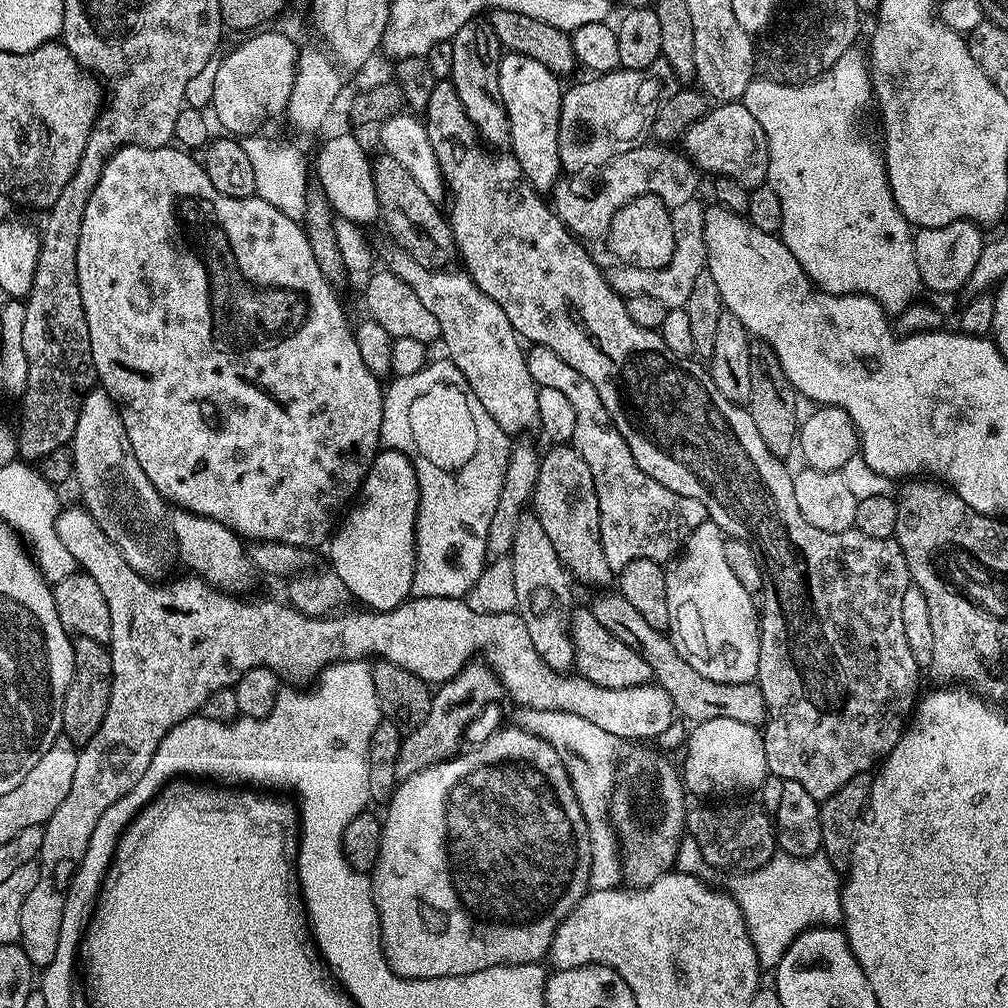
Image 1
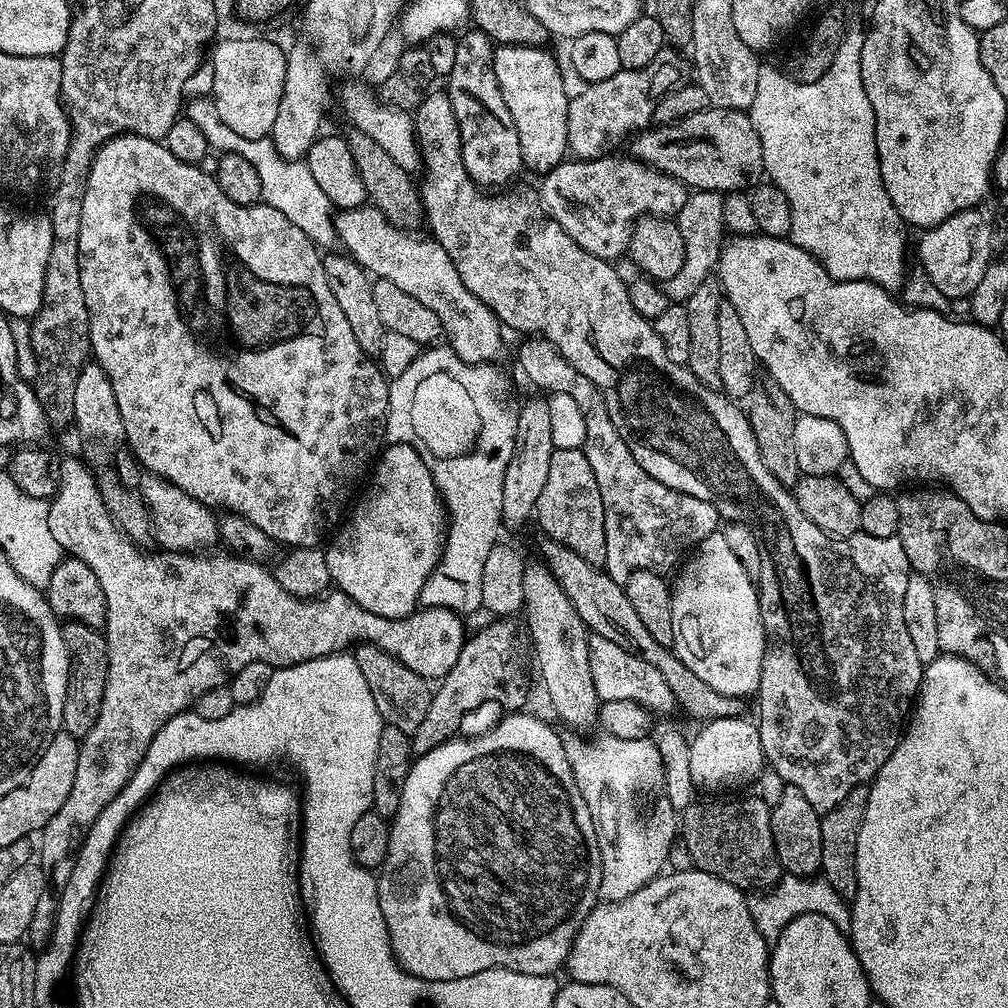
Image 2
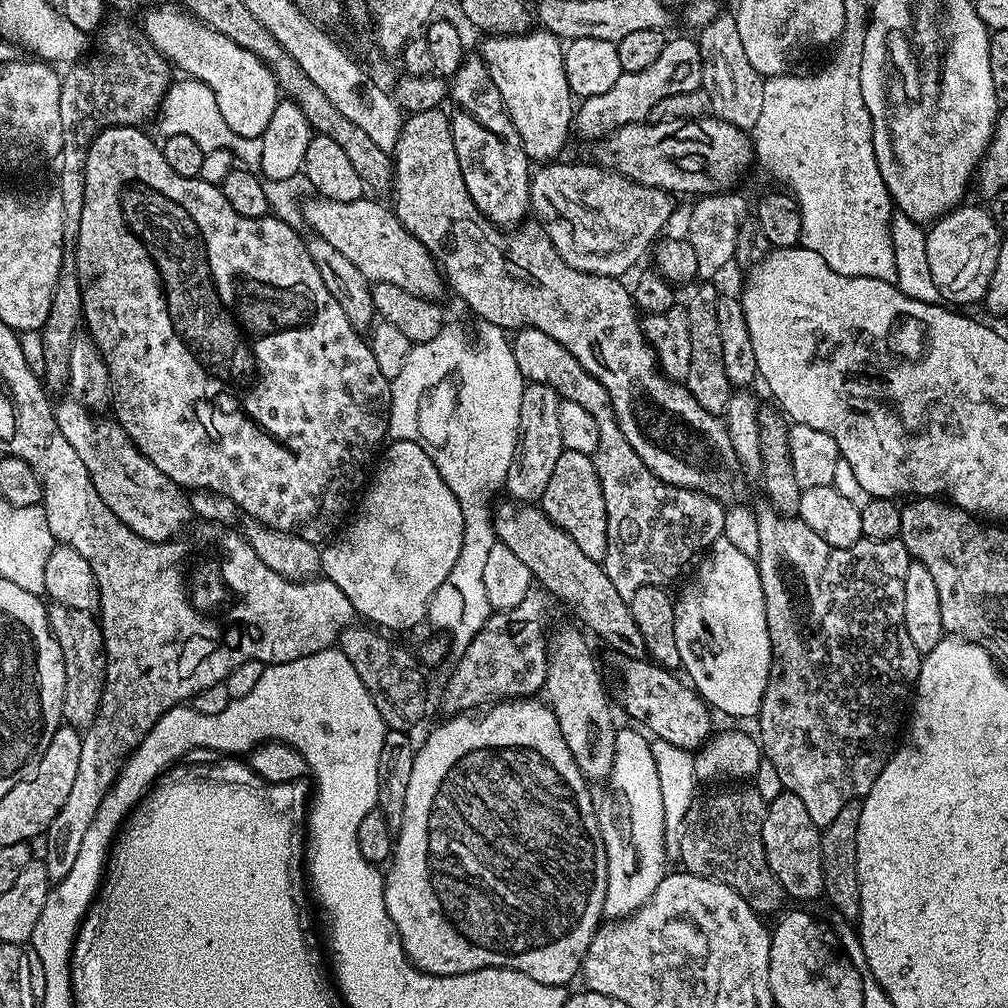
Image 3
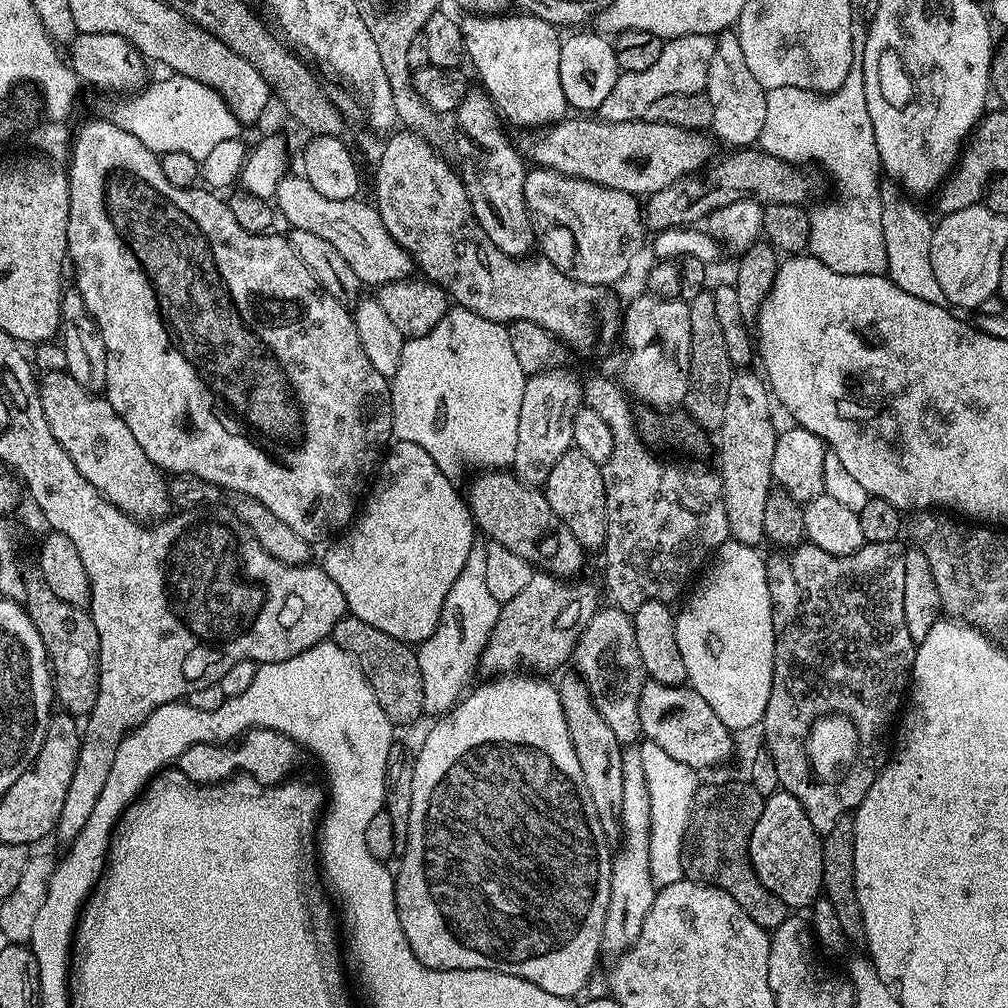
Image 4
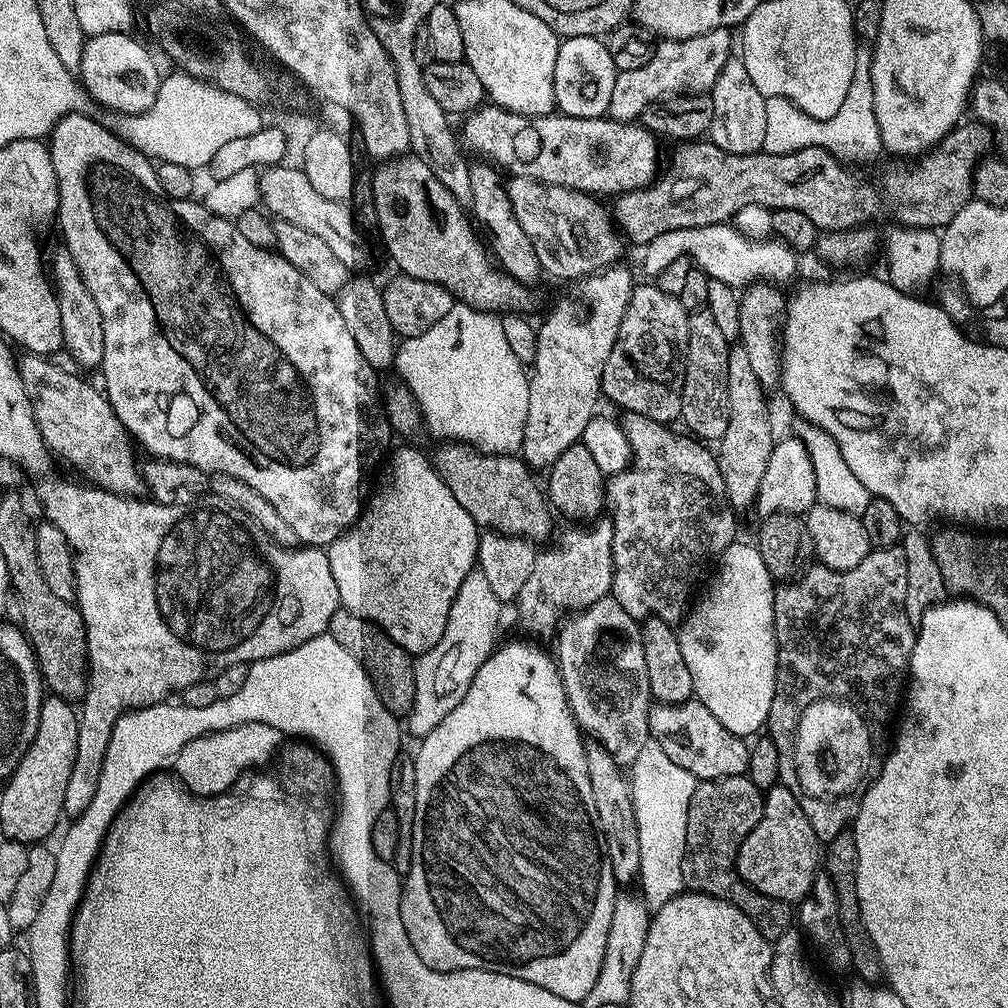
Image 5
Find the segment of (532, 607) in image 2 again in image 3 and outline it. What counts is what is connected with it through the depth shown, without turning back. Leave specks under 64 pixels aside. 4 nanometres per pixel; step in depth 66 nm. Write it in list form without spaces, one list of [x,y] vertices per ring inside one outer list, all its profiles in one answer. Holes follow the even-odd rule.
[[[579,627],[576,628],[560,628],[556,633],[551,633],[548,673],[542,692],[548,695],[546,703],[558,722],[558,730],[562,730],[562,738],[566,738],[566,746],[570,746],[570,754],[580,767],[580,773],[592,782],[607,781],[614,766],[618,724],[612,721],[608,692],[596,669],[592,648],[584,641],[585,633]]]

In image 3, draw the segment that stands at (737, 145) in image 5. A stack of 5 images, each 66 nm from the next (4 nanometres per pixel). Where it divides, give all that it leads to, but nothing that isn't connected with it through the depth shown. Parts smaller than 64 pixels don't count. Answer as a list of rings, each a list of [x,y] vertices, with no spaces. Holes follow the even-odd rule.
[[[717,14],[709,24],[699,29],[698,43],[702,54],[702,87],[710,94],[711,115],[734,126],[751,130],[762,114],[762,90],[765,77],[750,66],[746,50],[742,47],[742,37],[738,35],[738,22],[735,15]]]

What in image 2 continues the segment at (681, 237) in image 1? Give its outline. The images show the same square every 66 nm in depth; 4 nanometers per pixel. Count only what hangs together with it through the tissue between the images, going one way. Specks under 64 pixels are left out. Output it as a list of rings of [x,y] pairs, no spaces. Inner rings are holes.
[[[693,191],[686,198],[681,212],[674,217],[686,246],[686,258],[682,262],[682,270],[678,270],[674,278],[663,281],[662,287],[669,301],[686,301],[704,279],[713,275],[714,269],[719,265],[720,250],[726,243],[723,202],[724,196],[721,193]]]

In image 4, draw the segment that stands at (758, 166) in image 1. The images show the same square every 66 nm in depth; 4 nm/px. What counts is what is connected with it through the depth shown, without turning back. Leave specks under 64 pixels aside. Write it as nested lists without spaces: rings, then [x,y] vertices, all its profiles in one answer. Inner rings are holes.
[[[572,119],[560,120],[537,135],[540,137],[532,144],[533,165],[647,198],[658,190],[666,190],[675,180],[699,173],[713,159],[713,137],[704,130],[652,124],[646,119],[626,122]]]

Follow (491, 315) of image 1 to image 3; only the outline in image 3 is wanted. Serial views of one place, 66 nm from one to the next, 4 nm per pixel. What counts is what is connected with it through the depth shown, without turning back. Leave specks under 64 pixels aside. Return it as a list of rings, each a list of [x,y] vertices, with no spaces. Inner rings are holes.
[[[308,198],[303,201],[303,223],[307,227],[312,227],[314,230],[312,232],[317,237],[330,242],[331,245],[338,248],[339,253],[350,258],[350,261],[358,266],[358,270],[365,275],[368,281],[402,286],[402,290],[427,300],[439,301],[441,299],[440,295],[446,292],[446,281],[436,262],[436,257],[430,254],[430,250],[426,250],[426,246],[422,242],[418,242],[418,238],[414,238],[414,234],[410,234],[404,229],[404,224],[398,222],[395,211],[389,205],[387,208],[386,205],[379,204],[376,200],[368,200],[369,198],[361,198],[354,202],[334,202],[323,198],[312,199]]]

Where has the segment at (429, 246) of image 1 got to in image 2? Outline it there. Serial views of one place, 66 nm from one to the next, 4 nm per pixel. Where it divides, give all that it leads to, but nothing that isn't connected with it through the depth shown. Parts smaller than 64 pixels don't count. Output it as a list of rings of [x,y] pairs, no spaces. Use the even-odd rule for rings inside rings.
[[[355,130],[349,133],[346,139],[350,158],[354,158],[354,166],[358,170],[358,178],[362,178],[362,186],[369,203],[397,227],[405,230],[415,229],[416,224],[421,223],[423,219],[423,205],[420,203],[417,181],[412,181],[410,173],[398,166],[398,162],[394,162],[394,158],[390,158],[390,154],[386,154],[386,150],[382,150],[382,146],[378,146],[378,142],[370,138],[370,134]]]

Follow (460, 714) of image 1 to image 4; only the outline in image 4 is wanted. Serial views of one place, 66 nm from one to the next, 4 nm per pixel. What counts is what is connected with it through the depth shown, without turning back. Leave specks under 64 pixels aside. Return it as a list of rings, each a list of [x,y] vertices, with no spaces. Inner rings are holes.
[[[543,570],[533,571],[526,587],[501,607],[498,622],[480,655],[479,673],[497,676],[524,669],[532,674],[548,674],[544,672],[562,667],[567,660],[569,663],[576,647],[577,629],[596,596],[594,585],[576,583],[580,582],[557,578]]]

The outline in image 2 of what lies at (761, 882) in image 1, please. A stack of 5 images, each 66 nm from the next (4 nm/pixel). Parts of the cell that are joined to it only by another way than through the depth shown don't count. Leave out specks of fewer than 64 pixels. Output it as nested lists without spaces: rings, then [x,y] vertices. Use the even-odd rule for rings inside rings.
[[[791,874],[783,875],[779,883],[770,891],[761,893],[749,903],[751,917],[754,918],[754,924],[764,940],[769,942],[776,941],[786,925],[806,913],[822,914],[830,918],[846,934],[852,930],[852,912],[847,901],[841,898],[836,890],[823,878],[812,879],[809,877],[798,877]]]

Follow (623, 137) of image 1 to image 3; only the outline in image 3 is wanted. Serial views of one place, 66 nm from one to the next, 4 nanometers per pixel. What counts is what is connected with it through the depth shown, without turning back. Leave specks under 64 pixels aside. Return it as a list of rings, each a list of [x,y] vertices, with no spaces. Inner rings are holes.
[[[680,36],[677,40],[665,39],[662,54],[646,70],[621,72],[618,82],[602,94],[583,97],[574,112],[574,128],[591,142],[599,142],[614,130],[627,124],[639,124],[648,120],[650,110],[670,94],[689,92],[702,87],[702,54],[695,39]]]

